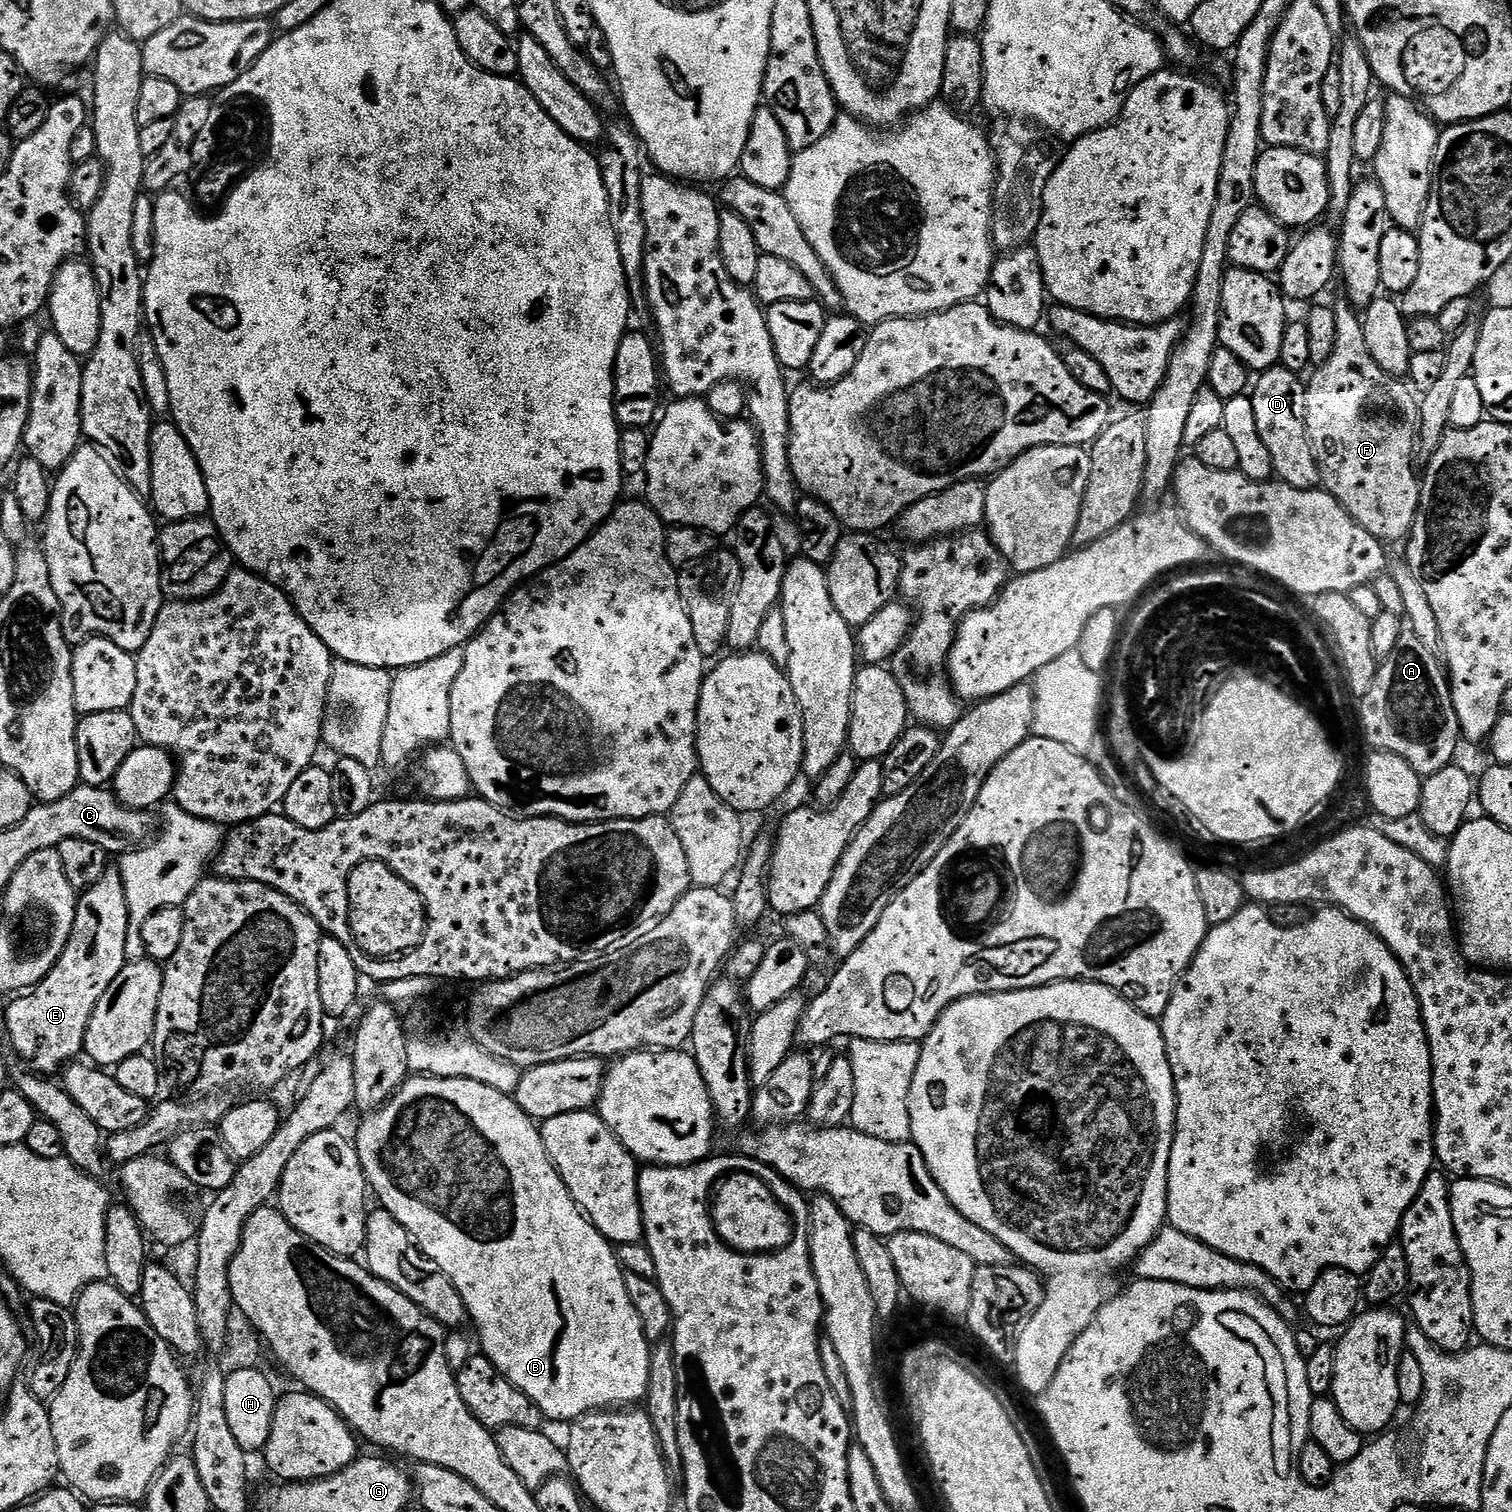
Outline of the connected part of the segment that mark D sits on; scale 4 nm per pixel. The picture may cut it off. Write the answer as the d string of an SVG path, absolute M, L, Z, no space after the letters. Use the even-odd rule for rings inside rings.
M1282 367L1267 368L1255 377L1250 395L1254 402L1254 418L1258 421L1258 434L1270 450L1274 461L1275 475L1279 483L1289 484L1298 490L1319 489L1320 467L1314 458L1312 443L1308 441L1306 426L1305 381L1297 373Z

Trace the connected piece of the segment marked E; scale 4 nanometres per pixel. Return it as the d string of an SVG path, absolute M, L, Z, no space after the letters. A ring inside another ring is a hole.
M109 866L97 884L79 893L74 930L70 934L70 942L66 942L62 958L58 958L41 984L27 994L17 995L4 1016L8 1036L32 1072L51 1077L52 1072L59 1073L83 1053L94 1006L98 1006L98 998L106 994L110 982L114 982L124 969L124 951L128 948L128 940L130 933L124 883L119 867Z

